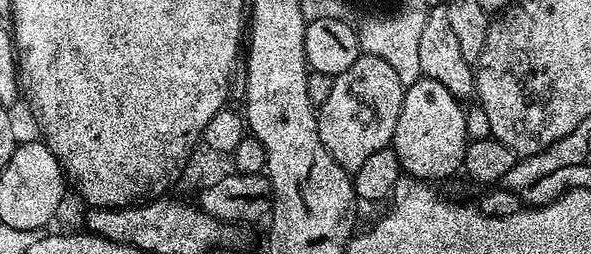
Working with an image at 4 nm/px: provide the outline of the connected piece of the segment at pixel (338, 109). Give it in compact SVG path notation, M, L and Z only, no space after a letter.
M371 54L359 56L352 68L344 68L344 72L333 75L333 80L328 100L316 110L318 131L332 160L336 160L340 168L352 172L362 167L375 152L393 143L404 88L396 68Z

